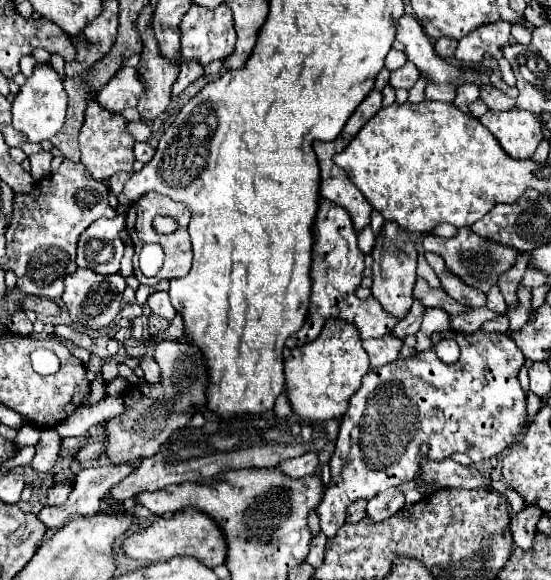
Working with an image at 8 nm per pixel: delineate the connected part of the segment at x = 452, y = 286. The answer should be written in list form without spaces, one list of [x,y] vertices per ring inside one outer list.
[[[426,252],[426,260],[428,264],[432,266],[432,270],[436,272],[440,284],[442,284],[442,290],[454,298],[456,302],[464,304],[464,306],[484,306],[486,304],[486,294],[480,294],[478,290],[472,290],[470,286],[466,286],[464,282],[460,282],[458,278],[452,278],[452,274],[446,272],[444,268],[444,261],[442,258],[438,258],[436,254],[428,254]]]

